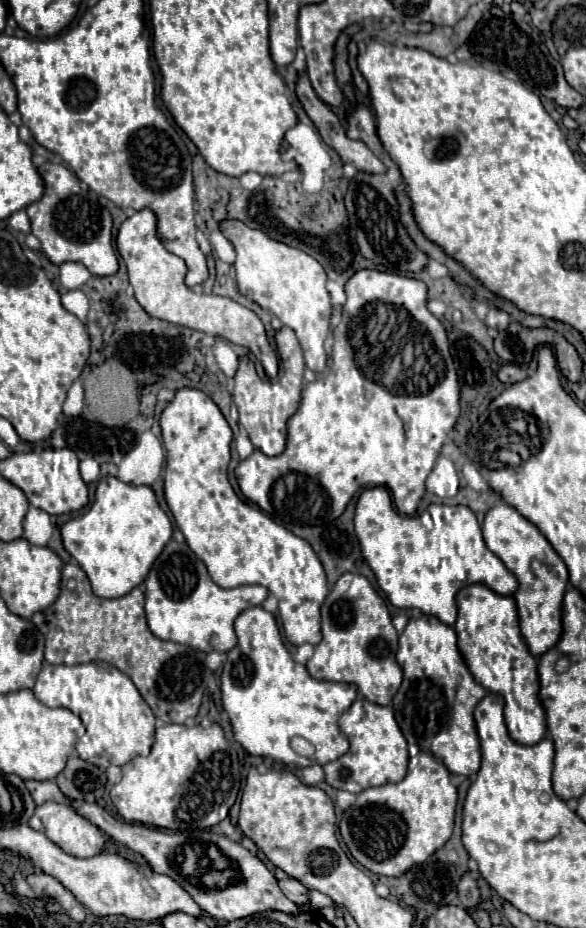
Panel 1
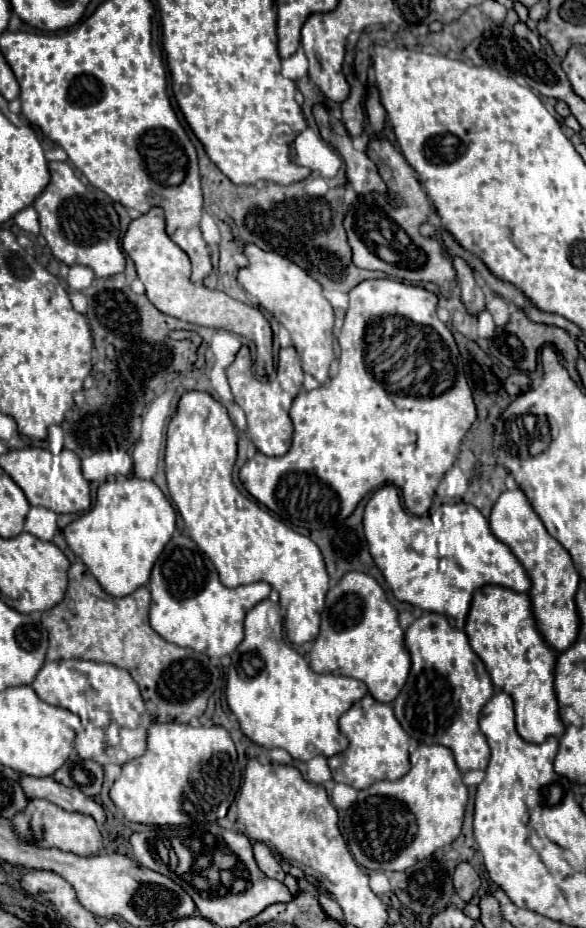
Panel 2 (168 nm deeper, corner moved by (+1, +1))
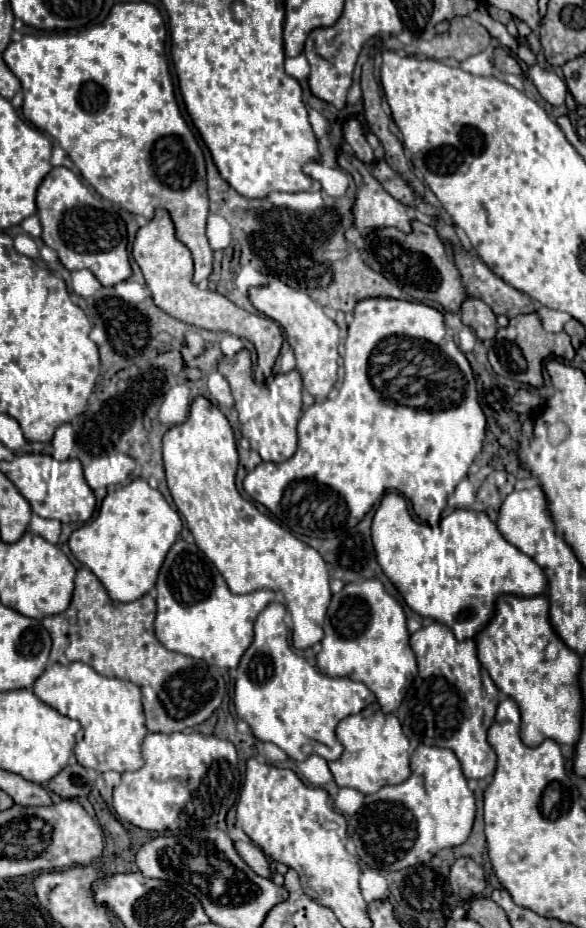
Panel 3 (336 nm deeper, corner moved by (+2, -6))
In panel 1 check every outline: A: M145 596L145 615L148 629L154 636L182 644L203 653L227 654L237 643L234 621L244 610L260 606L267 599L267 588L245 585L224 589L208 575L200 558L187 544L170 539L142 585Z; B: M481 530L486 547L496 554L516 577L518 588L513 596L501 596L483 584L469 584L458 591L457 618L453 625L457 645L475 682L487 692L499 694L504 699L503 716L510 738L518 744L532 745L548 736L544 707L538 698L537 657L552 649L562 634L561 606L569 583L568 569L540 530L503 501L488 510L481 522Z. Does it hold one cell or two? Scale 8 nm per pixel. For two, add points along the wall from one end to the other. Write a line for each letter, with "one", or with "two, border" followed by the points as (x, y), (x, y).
A: one
B: two, border (513, 596), (519, 632), (527, 649), (536, 657)

